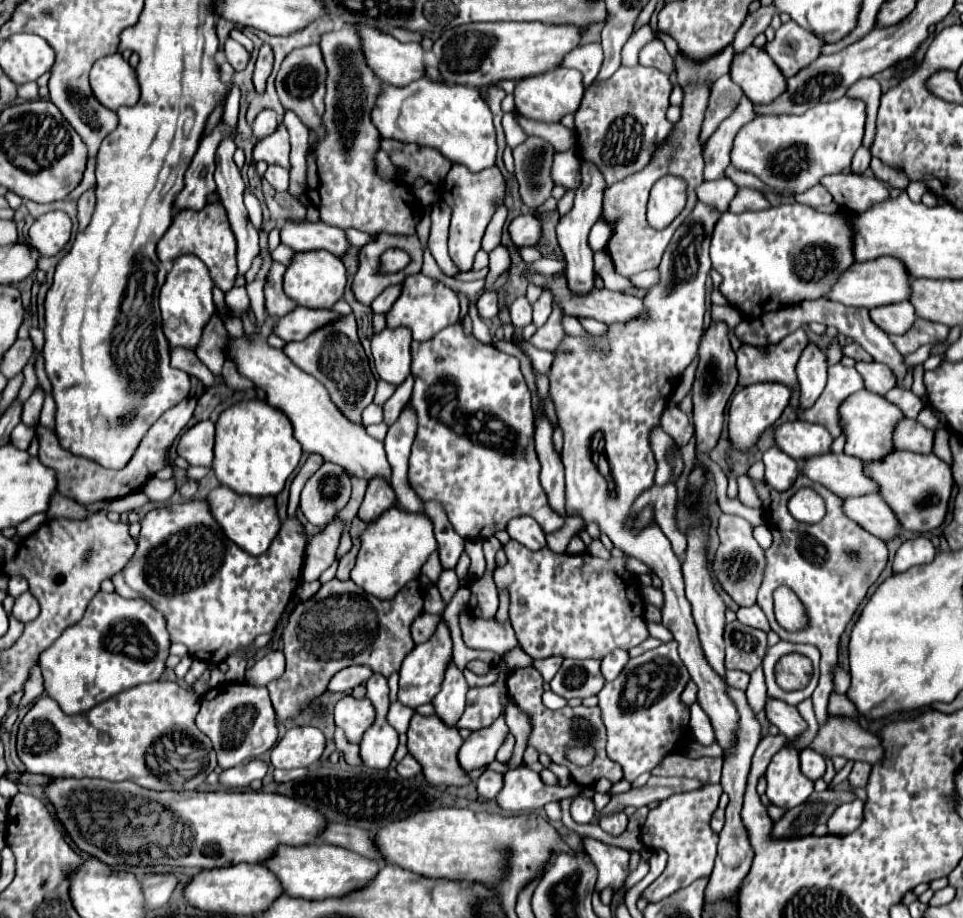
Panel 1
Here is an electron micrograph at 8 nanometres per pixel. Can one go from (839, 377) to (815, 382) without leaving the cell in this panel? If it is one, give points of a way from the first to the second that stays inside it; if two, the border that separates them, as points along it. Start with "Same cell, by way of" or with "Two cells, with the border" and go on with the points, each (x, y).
Two cells, with the border (798, 407), (802, 411), (812, 408), (812, 405), (815, 404), (822, 391), (826, 388), (829, 366)

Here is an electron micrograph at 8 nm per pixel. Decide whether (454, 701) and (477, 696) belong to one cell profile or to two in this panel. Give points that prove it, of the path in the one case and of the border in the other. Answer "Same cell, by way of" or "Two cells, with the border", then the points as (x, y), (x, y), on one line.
Two cells, with the border (456, 726), (456, 723), (459, 722), (460, 717), (464, 712), (465, 700), (468, 691), (471, 688)

